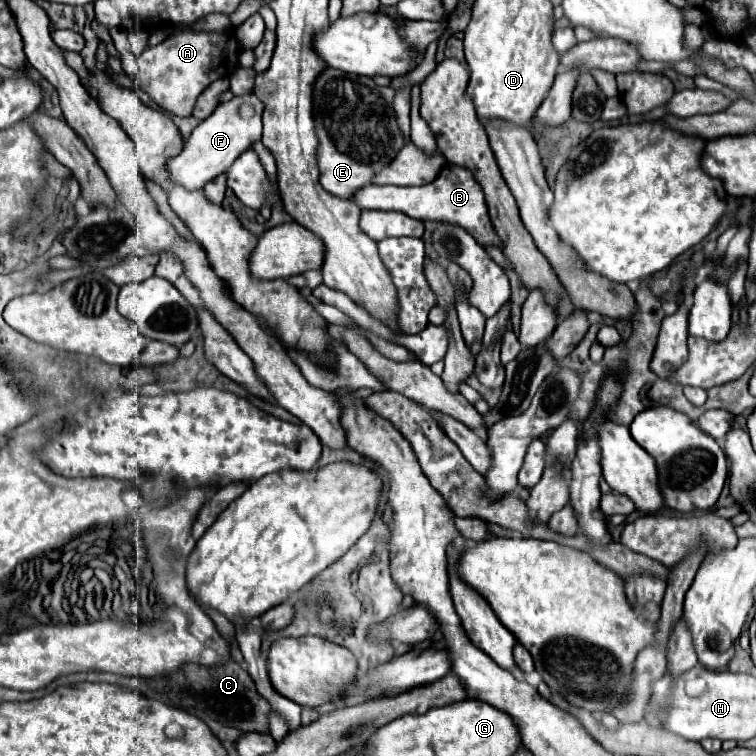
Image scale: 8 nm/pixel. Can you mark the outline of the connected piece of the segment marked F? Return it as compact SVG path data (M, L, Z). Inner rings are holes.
M248 93L244 97L234 97L228 103L220 103L214 109L214 113L208 119L204 119L192 131L192 135L184 141L182 151L176 157L170 157L166 161L168 177L172 177L172 181L182 185L184 189L192 191L192 189L202 189L208 181L222 175L238 155L242 155L246 149L250 149L250 145L254 141L258 141L262 137L262 109L264 109L264 105L252 93ZM244 105L250 105L254 109L252 117L244 117L240 113L240 107L244 107Z

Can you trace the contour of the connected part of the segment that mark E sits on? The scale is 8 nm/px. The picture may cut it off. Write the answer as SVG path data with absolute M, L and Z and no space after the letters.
M326 67L316 79L312 95L318 137L316 159L322 187L336 197L350 197L368 185L374 173L384 169L404 147L404 137L400 135L392 109L394 89L378 87L370 77Z

